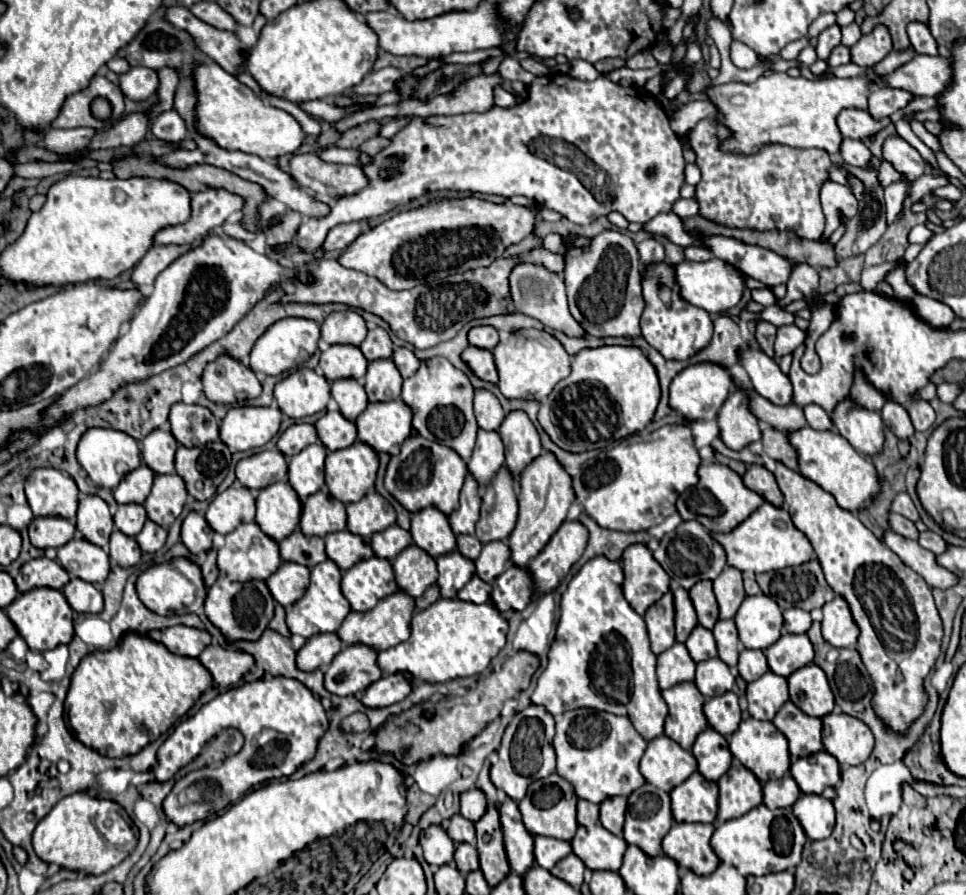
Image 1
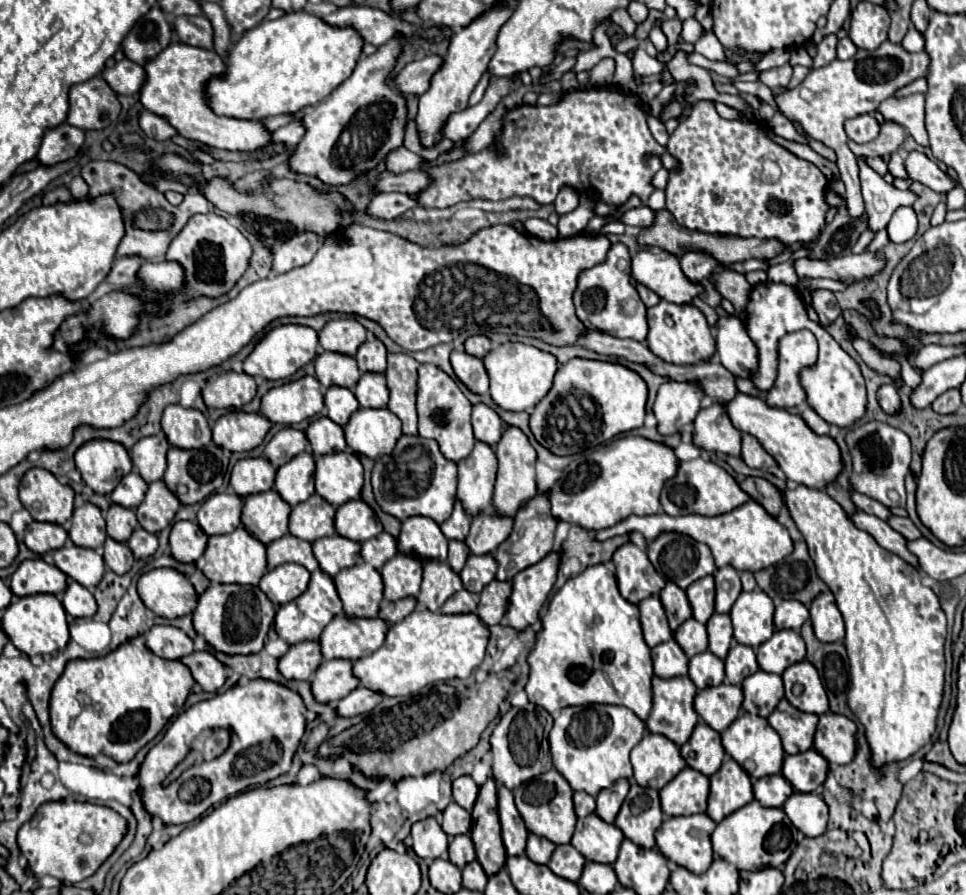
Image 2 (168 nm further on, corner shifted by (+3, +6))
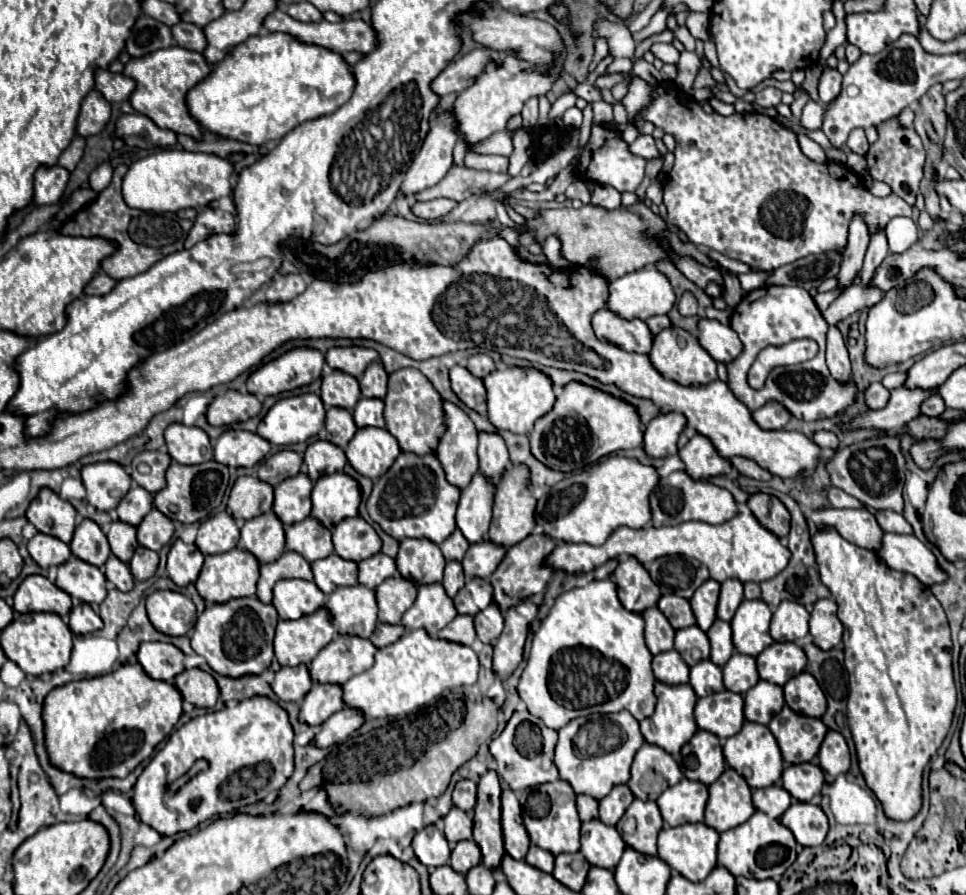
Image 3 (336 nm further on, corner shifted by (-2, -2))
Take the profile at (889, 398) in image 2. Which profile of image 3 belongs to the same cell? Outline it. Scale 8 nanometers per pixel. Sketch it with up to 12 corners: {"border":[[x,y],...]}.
{"border":[[878,382],[864,390],[864,402],[870,410],[884,408],[890,400]]}

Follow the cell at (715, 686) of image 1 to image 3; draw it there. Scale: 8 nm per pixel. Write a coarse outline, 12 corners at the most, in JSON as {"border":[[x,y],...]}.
{"border":[[710,660],[690,668],[698,696],[724,690],[722,668]]}

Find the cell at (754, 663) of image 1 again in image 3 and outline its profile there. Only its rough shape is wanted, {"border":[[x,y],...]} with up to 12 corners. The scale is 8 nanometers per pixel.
{"border":[[732,654],[724,664],[724,686],[744,694],[758,680],[756,660]]}

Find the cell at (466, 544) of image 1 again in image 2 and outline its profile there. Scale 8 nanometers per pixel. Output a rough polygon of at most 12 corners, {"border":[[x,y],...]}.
{"border":[[461,540],[449,542],[447,562],[455,572],[467,562],[469,546]]}

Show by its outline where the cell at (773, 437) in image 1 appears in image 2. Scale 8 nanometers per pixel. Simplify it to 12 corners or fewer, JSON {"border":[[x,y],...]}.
{"border":[[743,436],[741,458],[751,468],[775,468],[777,462],[755,436]]}

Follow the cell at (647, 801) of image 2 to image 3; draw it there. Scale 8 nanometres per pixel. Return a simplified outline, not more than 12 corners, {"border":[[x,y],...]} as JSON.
{"border":[[636,798],[616,830],[630,848],[654,856],[662,816]]}

